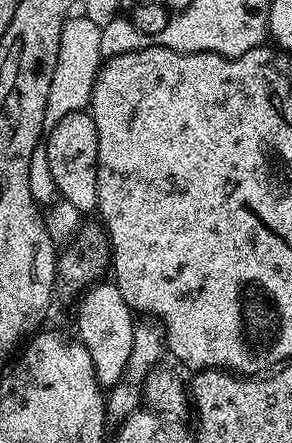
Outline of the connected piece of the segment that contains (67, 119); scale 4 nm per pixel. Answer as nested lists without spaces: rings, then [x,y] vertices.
[[[90,111],[71,112],[51,126],[45,136],[45,149],[58,195],[72,203],[80,214],[94,213],[97,208],[97,126]]]

